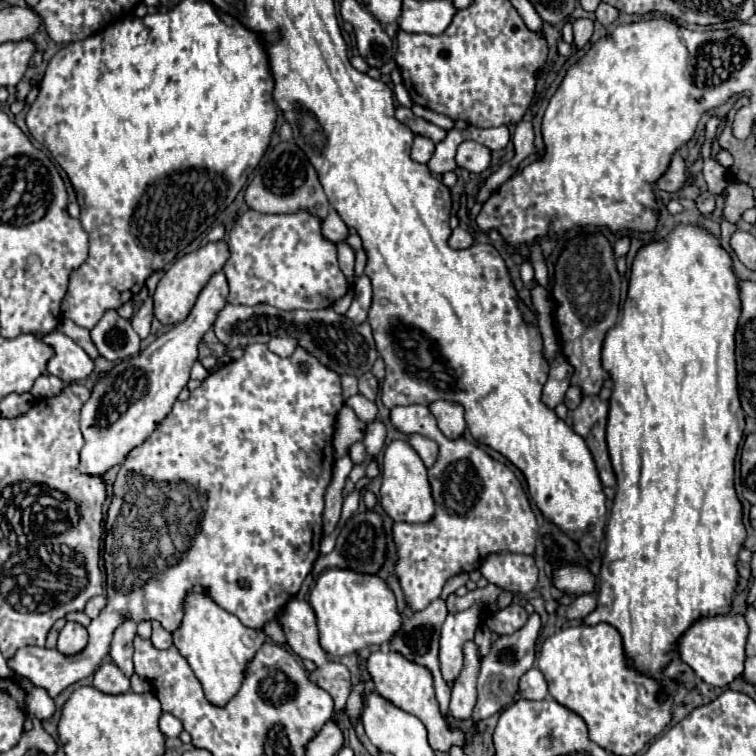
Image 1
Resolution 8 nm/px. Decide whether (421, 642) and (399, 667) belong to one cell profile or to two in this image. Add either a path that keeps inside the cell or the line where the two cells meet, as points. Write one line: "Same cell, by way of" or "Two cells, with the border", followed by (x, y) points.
Two cells, with the border (385, 647), (395, 653), (400, 653), (407, 661), (412, 661), (426, 667), (431, 672), (441, 713), (447, 716)

